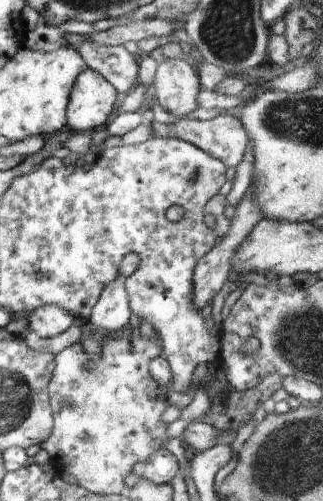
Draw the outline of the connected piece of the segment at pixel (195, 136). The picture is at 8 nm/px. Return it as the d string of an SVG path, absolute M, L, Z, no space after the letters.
M224 113L210 120L200 120L185 116L184 118L179 118L175 123L164 124L153 121L151 125L154 136L158 138L175 138L193 144L195 147L206 151L212 158L222 161L227 168L237 167L241 163L248 144L248 135L241 120Z

